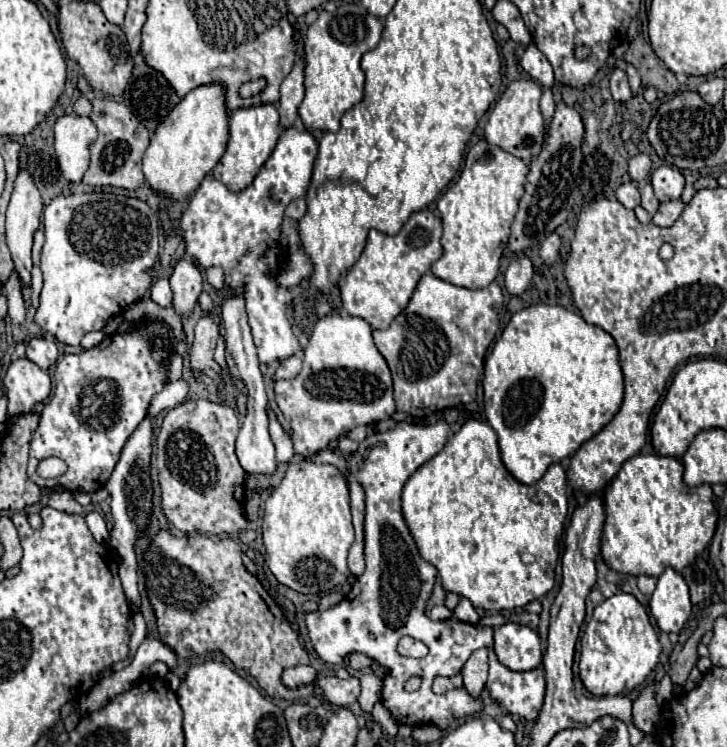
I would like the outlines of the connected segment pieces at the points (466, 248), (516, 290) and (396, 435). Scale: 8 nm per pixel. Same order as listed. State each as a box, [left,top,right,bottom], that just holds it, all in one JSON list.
[[432,140,528,288],[504,256,534,296],[306,420,544,730]]

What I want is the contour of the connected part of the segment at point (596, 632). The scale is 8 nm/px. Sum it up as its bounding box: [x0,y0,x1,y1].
[580,594,660,696]

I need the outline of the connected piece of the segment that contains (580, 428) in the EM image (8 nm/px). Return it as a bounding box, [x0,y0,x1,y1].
[484,304,624,484]

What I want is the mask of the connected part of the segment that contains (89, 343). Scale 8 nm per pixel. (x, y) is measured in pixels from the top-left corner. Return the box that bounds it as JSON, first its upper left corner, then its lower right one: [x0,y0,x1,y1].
[81,330,106,350]

